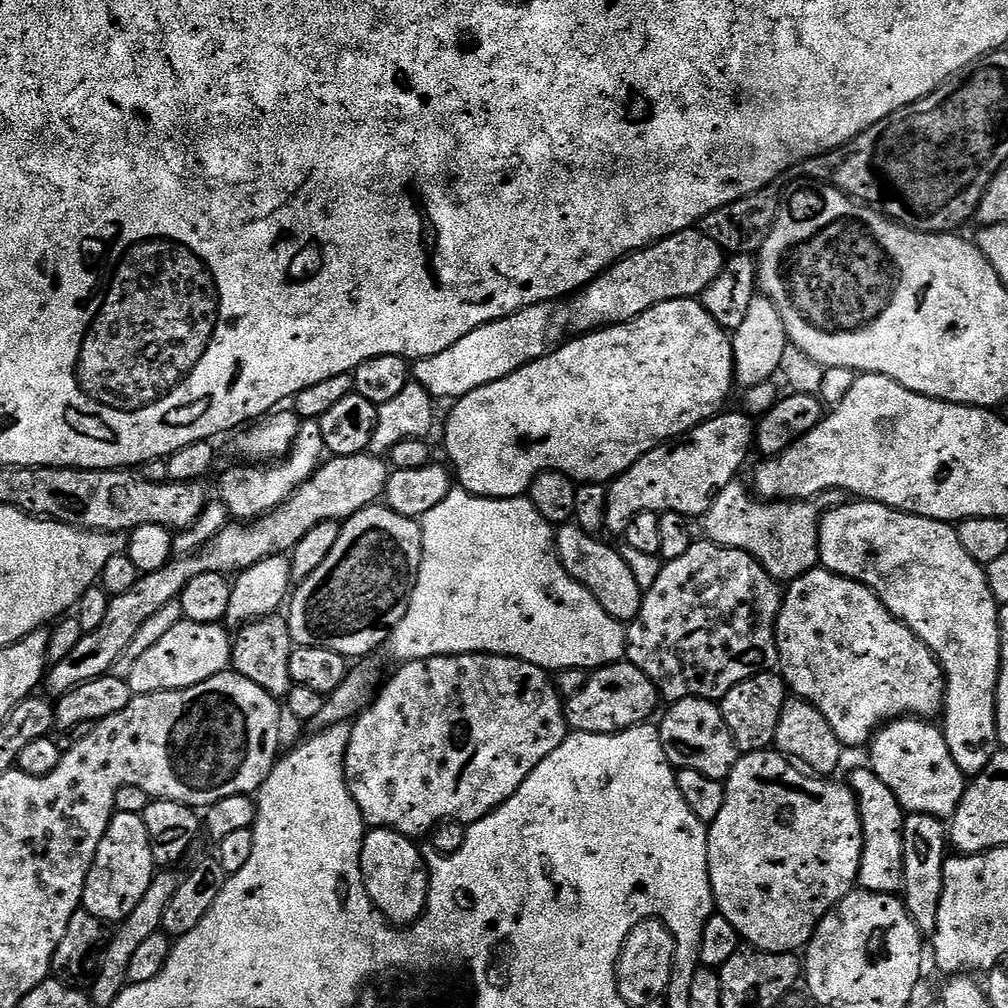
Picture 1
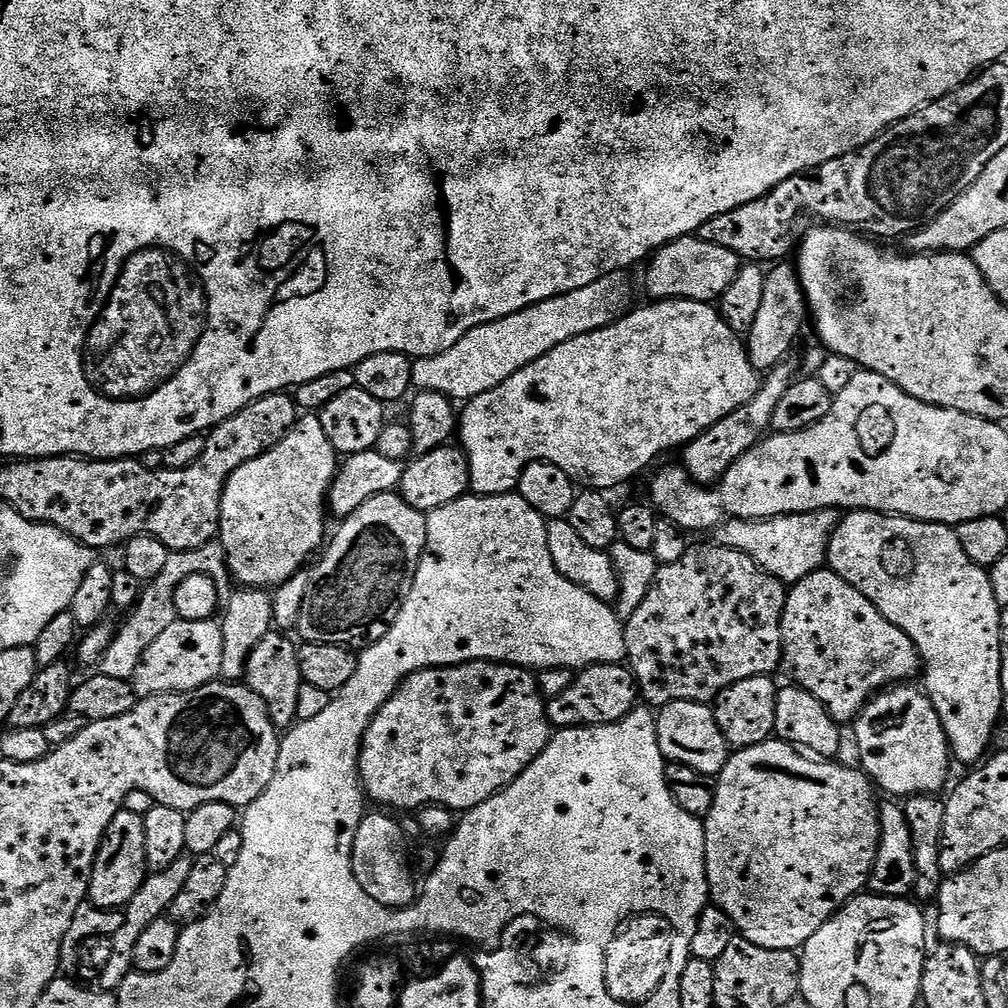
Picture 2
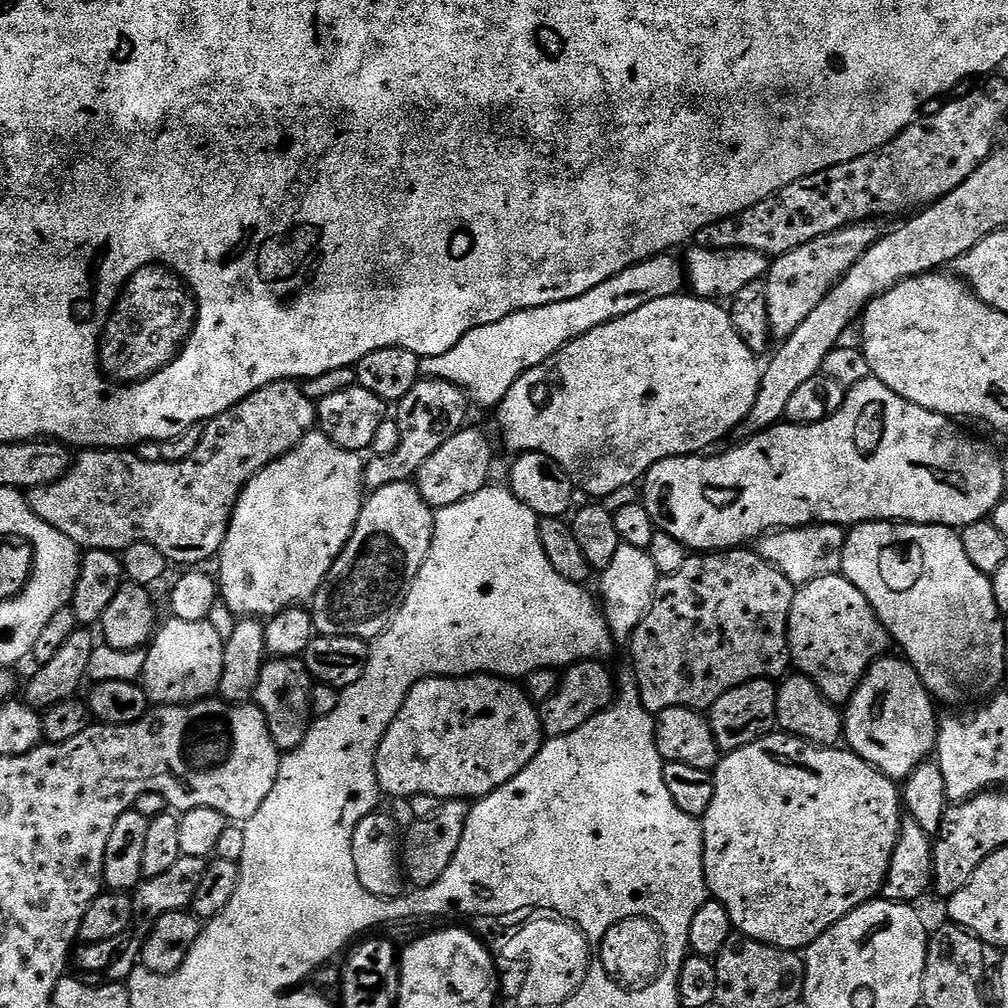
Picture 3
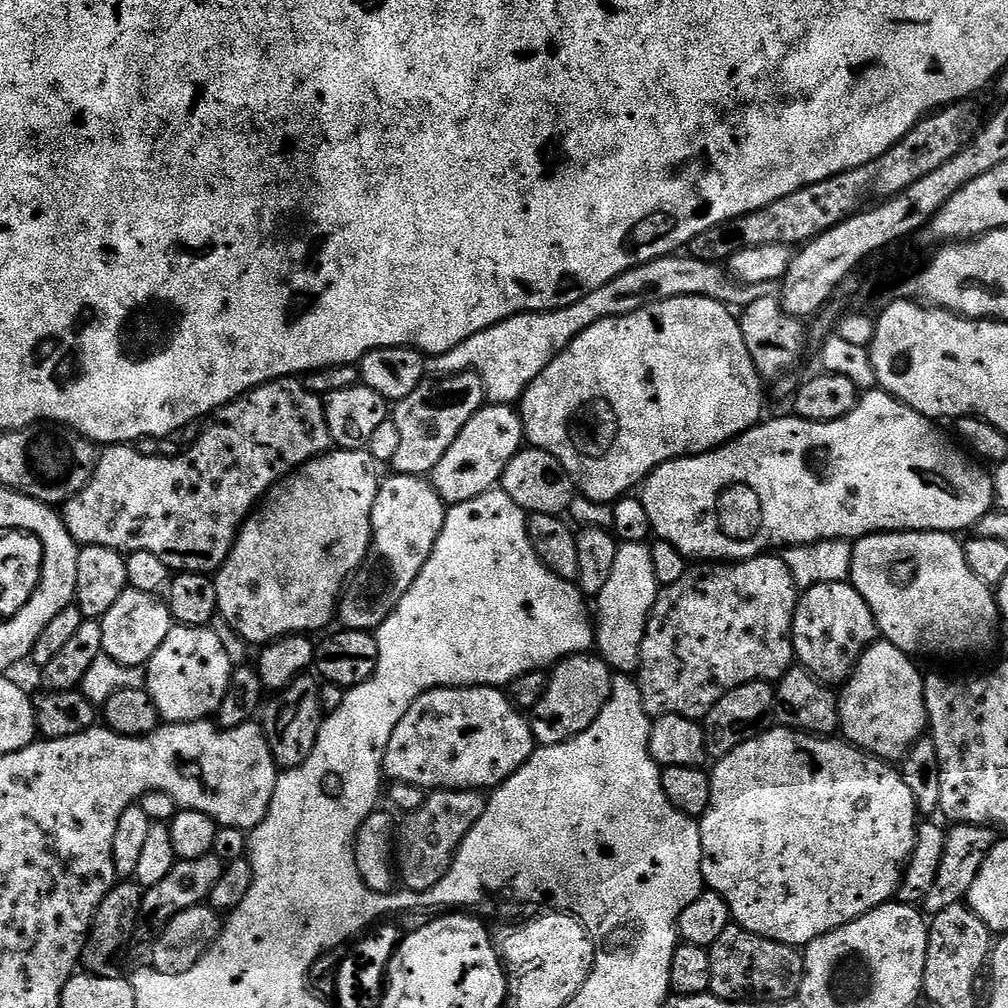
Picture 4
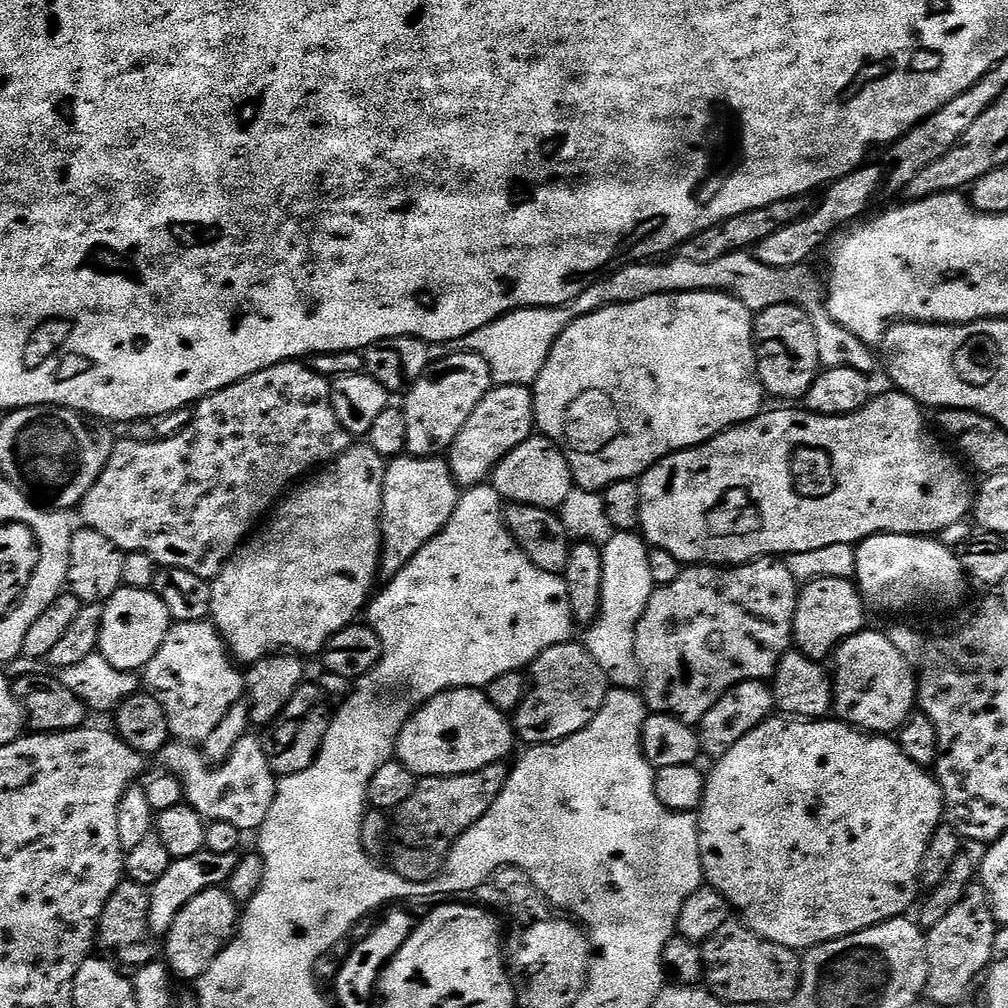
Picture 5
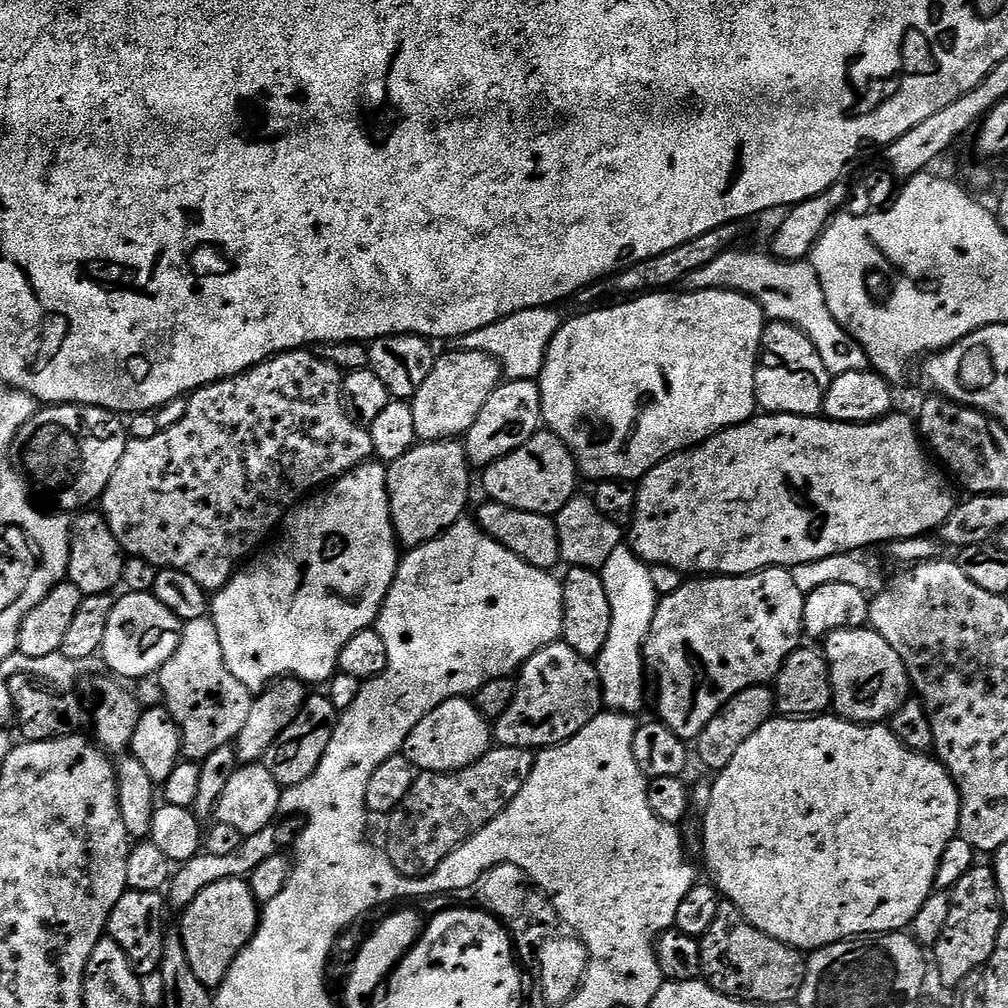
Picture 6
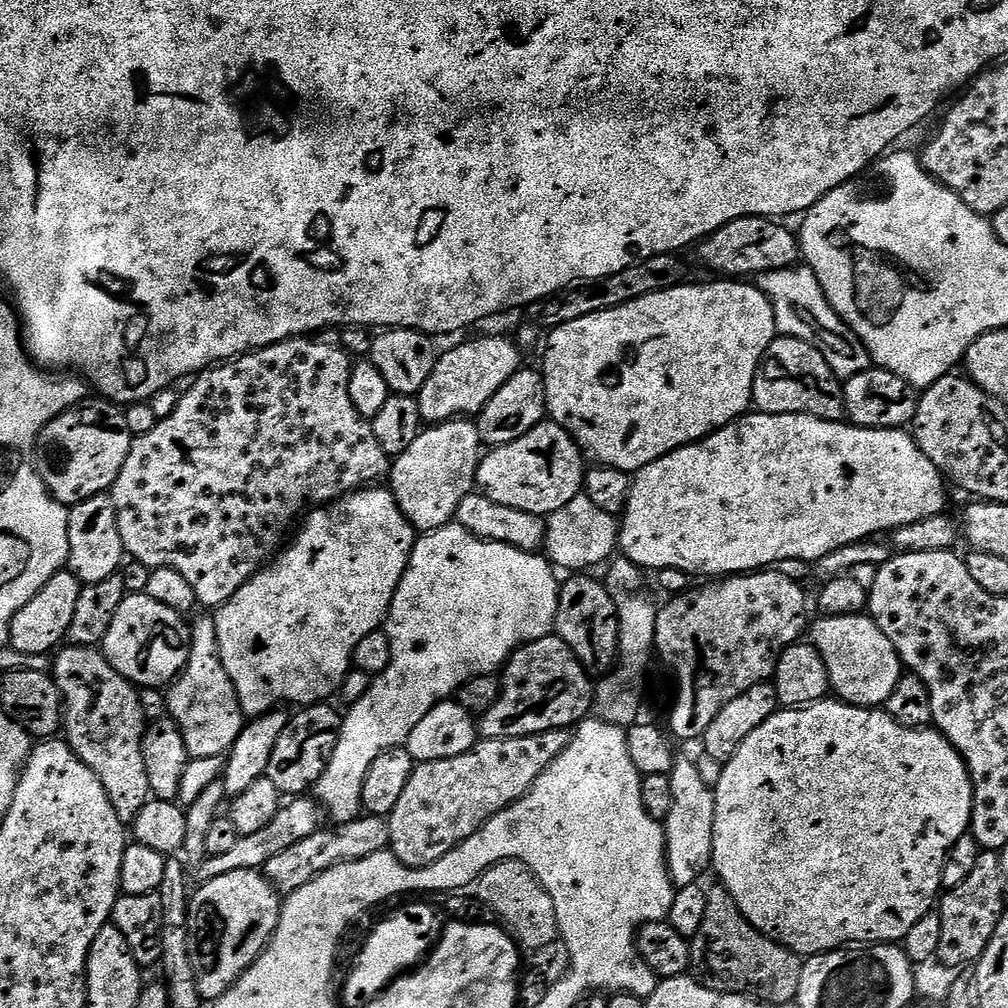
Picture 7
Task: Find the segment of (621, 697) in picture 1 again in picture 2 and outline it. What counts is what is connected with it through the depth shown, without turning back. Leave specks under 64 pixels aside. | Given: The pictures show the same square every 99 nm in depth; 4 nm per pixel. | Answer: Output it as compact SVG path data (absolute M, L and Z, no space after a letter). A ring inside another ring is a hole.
M594 664L576 672L576 681L558 698L548 700L548 722L553 729L563 730L566 728L594 728L598 724L613 724L627 718L641 699L639 688L636 686L636 678L632 675L632 669L621 664Z

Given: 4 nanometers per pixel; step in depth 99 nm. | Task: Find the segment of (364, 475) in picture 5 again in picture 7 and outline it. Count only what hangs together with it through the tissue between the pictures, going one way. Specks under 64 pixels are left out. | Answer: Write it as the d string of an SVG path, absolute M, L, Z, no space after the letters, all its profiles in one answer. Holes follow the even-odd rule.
M365 486L363 488L359 488L356 492L347 492L344 496L339 496L337 500L332 501L330 504L326 504L323 506L317 506L311 511L307 513L303 517L302 523L299 525L298 531L291 537L290 543L273 559L271 562L264 565L263 568L260 569L259 572L254 573L251 578L247 582L244 583L238 590L238 594L234 594L227 600L226 603L223 604L220 608L215 609L214 619L216 622L216 633L218 634L218 646L220 647L220 657L222 658L222 666L226 670L226 674L230 678L230 682L234 682L234 690L236 691L236 697L238 698L238 702L240 703L240 708L244 711L245 717L255 718L258 716L265 716L268 712L279 709L281 706L288 706L284 704L296 704L295 706L307 706L309 704L323 704L325 702L331 701L333 697L339 693L340 687L342 686L342 682L347 678L349 672L353 671L354 665L352 663L352 655L354 654L354 650L358 646L358 642L362 642L362 638L366 638L366 634L370 634L371 632L379 632L381 631L382 625L387 621L388 611L392 609L392 599L394 598L394 594L398 590L398 582L402 582L402 574L406 574L406 570L408 569L408 563L410 562L410 558L412 557L412 551L414 550L414 546L416 545L418 539L418 533L415 528L413 528L412 523L404 517L402 514L402 510L398 506L398 502L392 496L391 491L387 487L380 488L384 486Z

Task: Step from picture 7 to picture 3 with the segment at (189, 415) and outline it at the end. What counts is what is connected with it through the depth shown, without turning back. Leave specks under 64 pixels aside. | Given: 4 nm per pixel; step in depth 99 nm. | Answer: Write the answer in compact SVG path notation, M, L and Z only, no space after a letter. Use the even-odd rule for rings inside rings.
M275 380L272 384L267 384L262 390L258 390L254 394L247 396L242 402L238 402L230 410L226 410L222 414L218 414L213 420L204 424L204 433L202 434L202 442L198 446L198 450L194 450L194 454L190 454L190 458L186 458L182 462L174 462L166 464L160 462L144 462L136 456L132 450L109 450L107 448L93 448L84 450L73 459L71 468L62 478L58 478L53 484L46 484L31 489L27 493L26 499L30 507L34 510L34 514L38 518L42 518L42 522L46 522L50 526L54 526L54 530L58 530L62 534L66 534L66 538L70 538L76 543L77 549L80 550L106 550L107 552L115 552L123 554L128 548L134 546L135 543L146 543L154 546L161 552L168 562L173 565L188 564L184 566L204 566L208 559L219 557L220 547L226 538L226 530L228 523L232 517L232 511L236 505L236 499L242 494L242 490L246 486L246 482L250 482L250 478L254 478L254 474L258 474L258 470L262 470L270 462L274 462L278 458L282 458L290 450L294 450L294 446L298 446L298 442L302 442L304 435L313 431L317 427L316 404L306 398L303 387L294 380Z

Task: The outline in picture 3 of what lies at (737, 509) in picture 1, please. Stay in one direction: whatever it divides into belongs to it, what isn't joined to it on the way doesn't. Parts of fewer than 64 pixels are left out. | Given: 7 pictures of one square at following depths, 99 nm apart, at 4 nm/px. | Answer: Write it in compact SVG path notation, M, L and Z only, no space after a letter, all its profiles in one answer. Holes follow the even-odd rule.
M804 524L801 528L781 528L759 537L754 550L779 572L786 574L791 584L799 586L814 582L814 578L826 578L840 572L845 535L845 529L838 524Z

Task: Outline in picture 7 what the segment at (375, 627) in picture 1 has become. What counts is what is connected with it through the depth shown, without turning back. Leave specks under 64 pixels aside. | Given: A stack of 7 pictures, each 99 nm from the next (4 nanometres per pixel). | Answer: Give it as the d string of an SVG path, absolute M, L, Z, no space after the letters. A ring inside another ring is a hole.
M471 419L447 420L444 424L434 424L425 427L414 438L410 450L395 457L390 464L390 491L398 502L402 514L412 523L417 533L437 532L456 519L458 506L462 506L462 498L473 495L476 488L476 475L482 459L482 441L480 432Z

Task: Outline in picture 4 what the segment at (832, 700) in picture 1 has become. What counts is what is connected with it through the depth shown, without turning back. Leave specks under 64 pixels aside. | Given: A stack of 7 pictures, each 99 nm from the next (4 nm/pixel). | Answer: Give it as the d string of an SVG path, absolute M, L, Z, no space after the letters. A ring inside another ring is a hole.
M834 581L813 584L803 589L792 619L792 651L795 659L825 682L847 681L862 651L878 636L870 606L851 583Z

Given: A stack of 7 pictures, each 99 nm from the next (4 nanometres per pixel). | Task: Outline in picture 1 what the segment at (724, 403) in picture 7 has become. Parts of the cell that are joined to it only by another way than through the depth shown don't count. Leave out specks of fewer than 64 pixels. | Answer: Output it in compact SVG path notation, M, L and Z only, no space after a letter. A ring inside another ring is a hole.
M696 298L667 300L638 314L633 320L627 320L625 324L614 324L595 332L585 332L575 338L577 340L562 345L557 352L549 351L534 362L522 366L514 374L498 378L498 382L490 382L470 394L459 397L453 403L456 405L453 406L452 413L448 416L448 425L444 428L444 448L452 459L451 467L454 469L459 487L465 488L467 492L473 492L476 496L489 496L492 500L509 500L515 496L524 496L531 488L534 478L543 472L561 472L574 482L607 485L626 470L630 470L630 466L634 466L634 462L638 462L650 450L683 436L702 421L717 415L727 405L724 403L727 402L732 388L734 389L736 371L732 337L722 326L718 326L718 322L714 322L714 318L710 318L710 314L706 314L706 310Z

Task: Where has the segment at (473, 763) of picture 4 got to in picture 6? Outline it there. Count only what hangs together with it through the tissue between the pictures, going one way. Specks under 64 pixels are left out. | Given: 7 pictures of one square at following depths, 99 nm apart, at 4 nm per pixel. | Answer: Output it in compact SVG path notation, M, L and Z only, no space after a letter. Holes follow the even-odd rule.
M468 698L442 702L408 735L402 755L420 772L453 772L465 768L482 758L494 744L494 728L489 720L477 710Z

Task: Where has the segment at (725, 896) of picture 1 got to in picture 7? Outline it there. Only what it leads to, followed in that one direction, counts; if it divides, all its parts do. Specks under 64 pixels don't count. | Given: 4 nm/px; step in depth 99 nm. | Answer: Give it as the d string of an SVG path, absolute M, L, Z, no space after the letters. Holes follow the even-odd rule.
M825 698L806 708L778 710L742 746L738 754L723 765L721 780L714 787L713 856L711 867L716 870L719 883L738 902L748 919L762 934L777 940L801 958L818 956L822 952L834 952L845 946L870 944L896 944L903 941L914 922L933 911L942 889L942 870L948 860L948 852L969 831L972 823L972 779L966 762L954 750L952 743L936 731L935 727L907 728L902 726L883 707L860 708L846 704L839 698Z

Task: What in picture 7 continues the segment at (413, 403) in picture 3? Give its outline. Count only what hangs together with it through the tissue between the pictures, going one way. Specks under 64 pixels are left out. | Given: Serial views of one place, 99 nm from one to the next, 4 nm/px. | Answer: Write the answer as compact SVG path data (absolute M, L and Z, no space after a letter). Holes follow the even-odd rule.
M480 336L477 340L468 340L465 344L450 349L449 352L441 351L430 378L426 378L426 386L422 386L422 390L418 393L421 421L431 426L444 424L447 420L479 417L486 402L490 402L490 398L494 398L494 394L498 394L498 390L502 390L502 386L506 386L506 382L510 382L510 378L514 378L514 374L521 371L522 348L515 339L512 340L507 340L504 336Z

